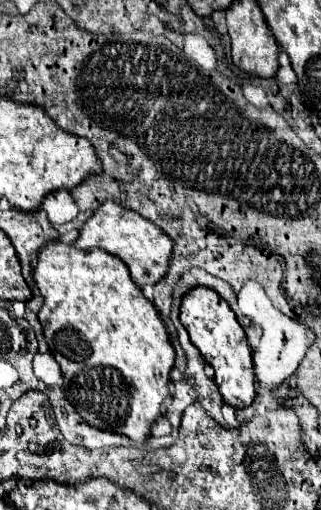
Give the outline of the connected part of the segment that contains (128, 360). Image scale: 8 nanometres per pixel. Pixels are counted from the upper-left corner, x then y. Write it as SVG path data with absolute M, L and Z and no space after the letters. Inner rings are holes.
M51 243L39 253L33 277L45 299L39 321L49 353L61 367L67 401L91 427L125 435L137 443L147 441L151 437L151 425L163 415L163 401L169 399L169 373L175 363L175 349L153 303L131 281L123 261L103 249L81 251L73 245Z

